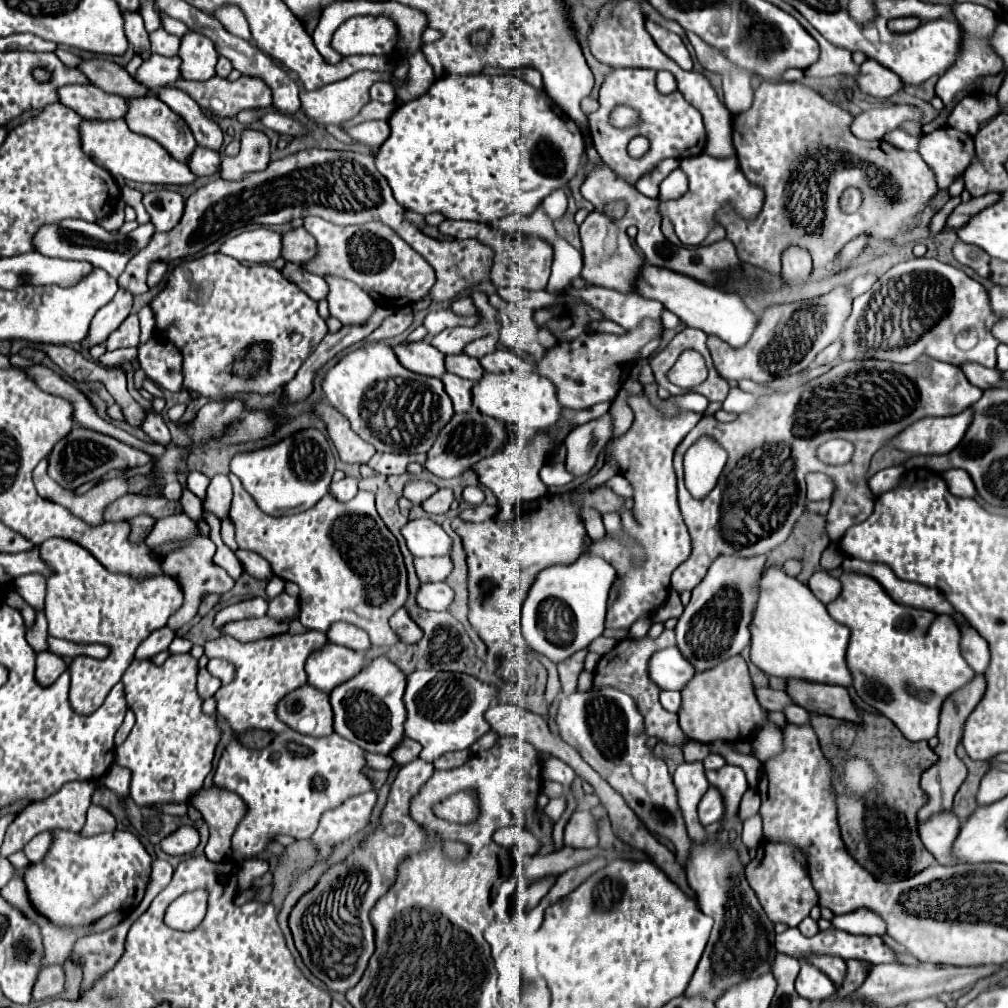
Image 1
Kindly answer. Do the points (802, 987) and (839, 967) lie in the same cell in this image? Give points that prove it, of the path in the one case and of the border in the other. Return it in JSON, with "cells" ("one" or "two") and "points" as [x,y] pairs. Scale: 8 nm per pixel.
{"cells":"two","points":[[805,960],[808,963],[814,964],[814,967],[819,967],[823,972],[826,972],[826,975],[829,975],[829,978],[837,988]]}

